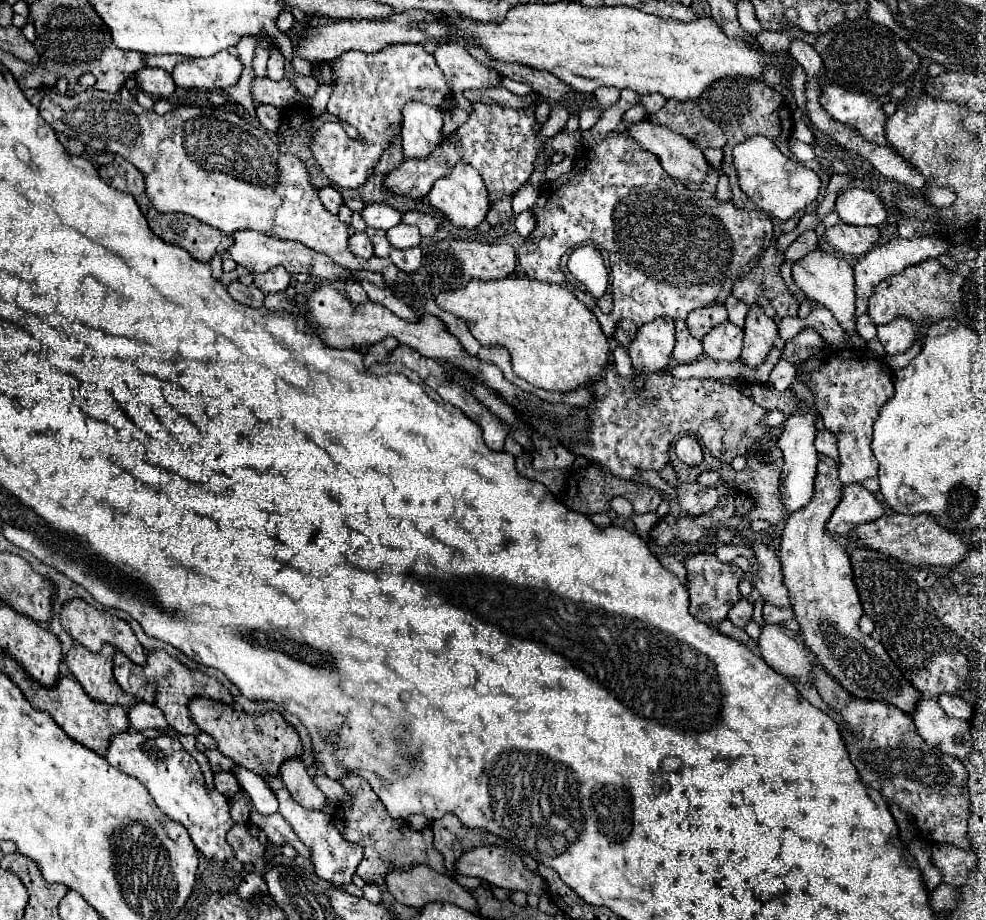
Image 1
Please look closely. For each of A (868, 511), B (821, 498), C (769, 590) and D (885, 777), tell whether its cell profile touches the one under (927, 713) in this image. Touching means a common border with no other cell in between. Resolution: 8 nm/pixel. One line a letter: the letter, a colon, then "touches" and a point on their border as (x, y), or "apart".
A: apart
B: touches (917, 705)
C: apart
D: touches (928, 744)

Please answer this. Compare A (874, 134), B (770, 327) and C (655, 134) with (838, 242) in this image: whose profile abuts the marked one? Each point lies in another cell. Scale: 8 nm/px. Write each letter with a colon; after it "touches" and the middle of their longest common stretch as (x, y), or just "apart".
A: apart
B: apart
C: apart

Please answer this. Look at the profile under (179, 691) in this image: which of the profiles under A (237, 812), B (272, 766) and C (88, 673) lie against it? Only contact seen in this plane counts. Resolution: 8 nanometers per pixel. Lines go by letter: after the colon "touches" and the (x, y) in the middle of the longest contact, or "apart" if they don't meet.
A: apart
B: touches (207, 698)
C: touches (117, 681)

